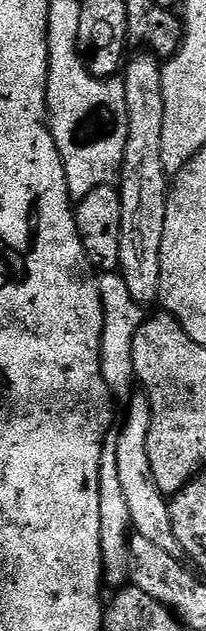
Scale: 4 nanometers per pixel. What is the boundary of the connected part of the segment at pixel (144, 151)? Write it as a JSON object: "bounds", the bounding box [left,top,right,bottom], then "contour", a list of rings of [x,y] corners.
{"bounds":[118,56,170,307],"contour":[[[140,56],[144,57],[136,57],[132,62],[129,60],[122,73],[128,108],[128,152],[122,176],[118,181],[120,190],[120,267],[118,272],[126,279],[126,291],[129,298],[137,306],[149,307],[148,305],[157,304],[160,295],[160,276],[162,275],[160,248],[166,223],[170,173],[168,177],[167,171],[164,170],[164,161],[160,158],[160,145],[162,146],[164,136],[163,68],[155,56]]]}

